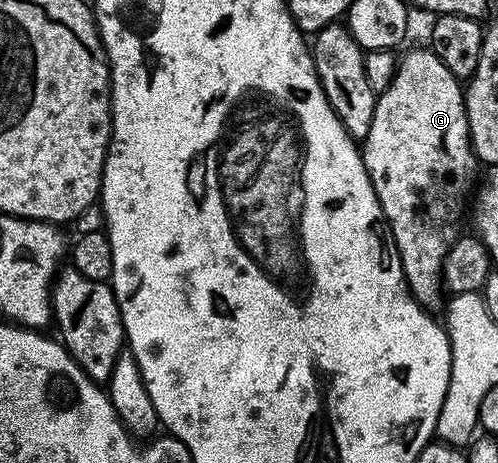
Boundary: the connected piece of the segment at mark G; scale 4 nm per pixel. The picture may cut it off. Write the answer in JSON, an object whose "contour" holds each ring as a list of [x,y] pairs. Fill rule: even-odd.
{"contour":[[[431,49],[408,51],[404,56],[401,54],[396,64],[395,77],[390,81],[390,85],[385,91],[379,92],[376,108],[374,109],[374,117],[370,121],[370,133],[362,140],[362,154],[364,156],[364,164],[366,165],[366,173],[374,185],[374,193],[378,197],[380,207],[384,211],[384,221],[388,224],[392,242],[396,244],[396,252],[400,254],[404,276],[408,279],[412,296],[426,309],[433,309],[432,307],[436,307],[440,303],[442,264],[446,253],[458,238],[456,226],[459,225],[460,214],[464,211],[464,198],[467,197],[468,190],[470,190],[469,195],[473,190],[472,178],[476,175],[476,167],[478,168],[476,154],[472,151],[472,139],[468,136],[468,114],[464,104],[464,93],[465,88],[462,86],[461,80],[456,79],[454,73],[450,73],[450,69],[446,69],[446,65],[442,65],[440,58]]]}

